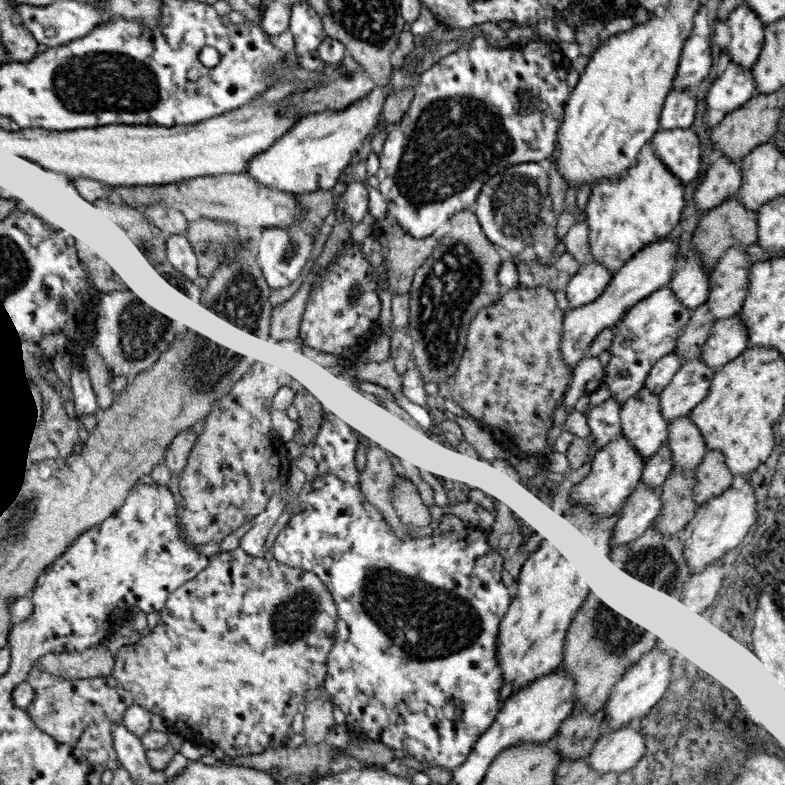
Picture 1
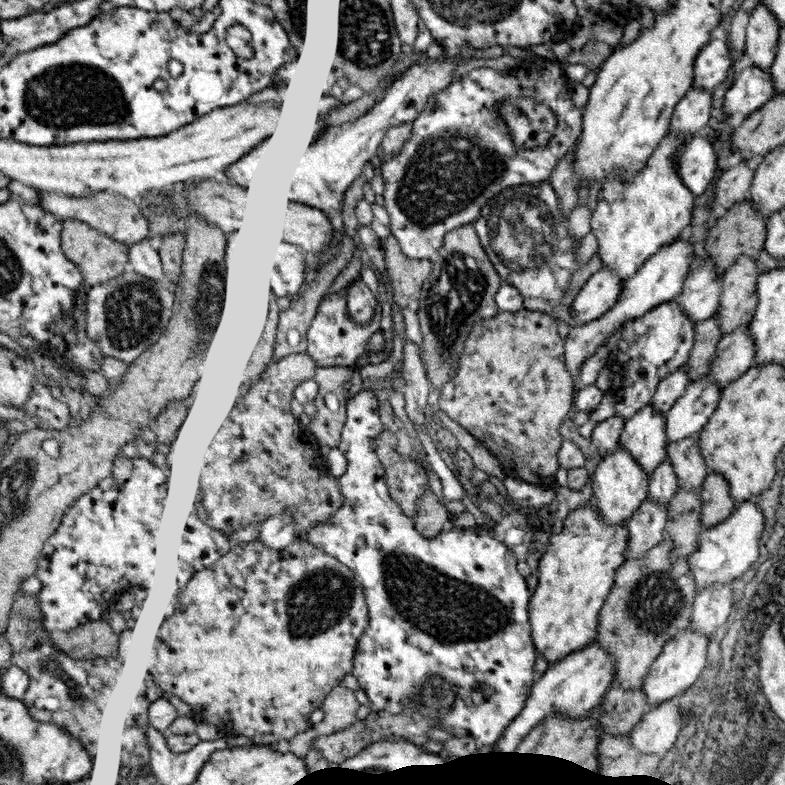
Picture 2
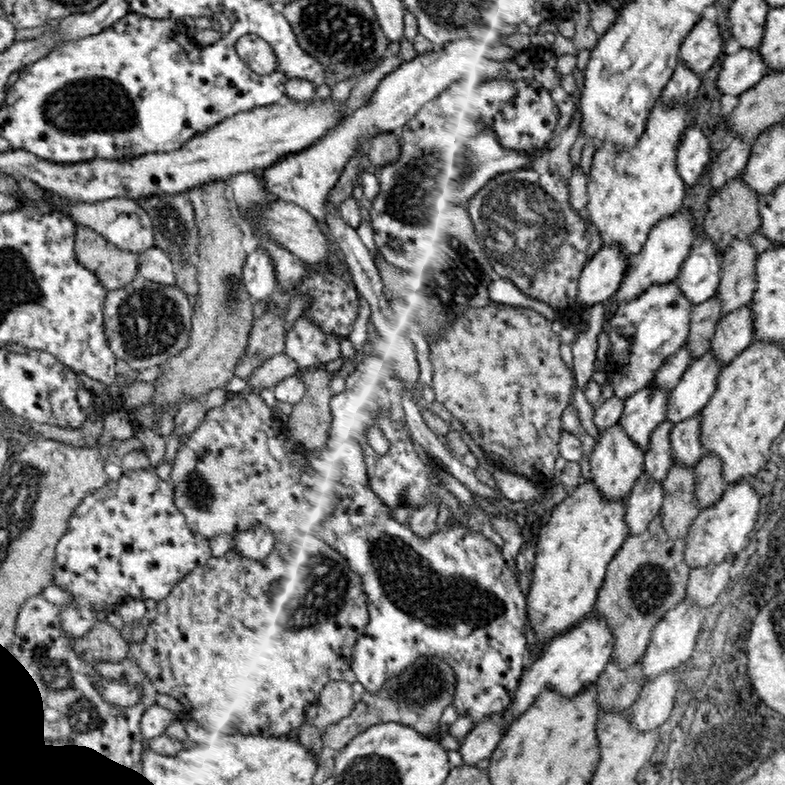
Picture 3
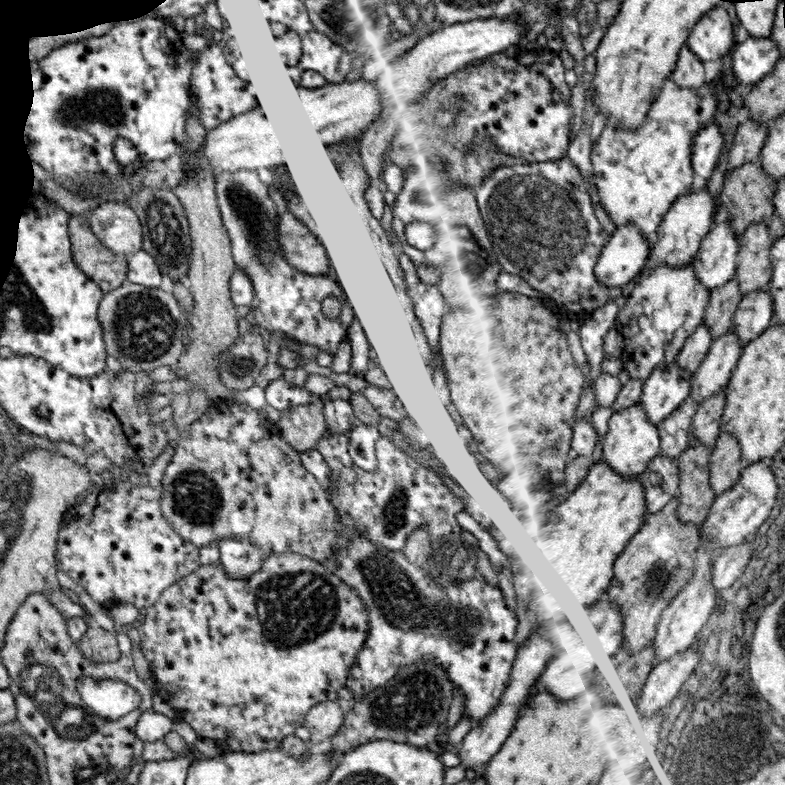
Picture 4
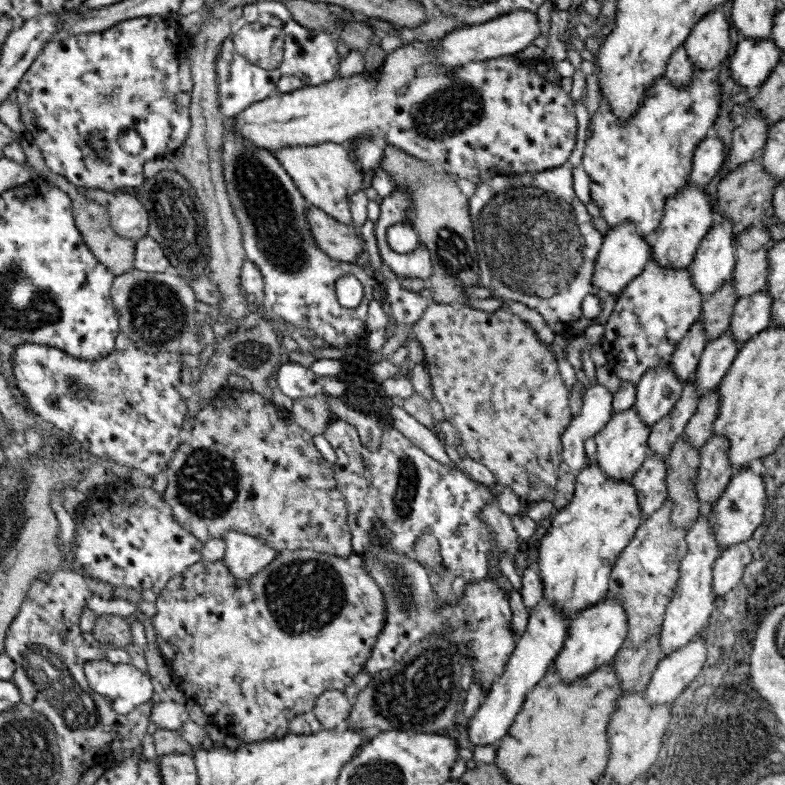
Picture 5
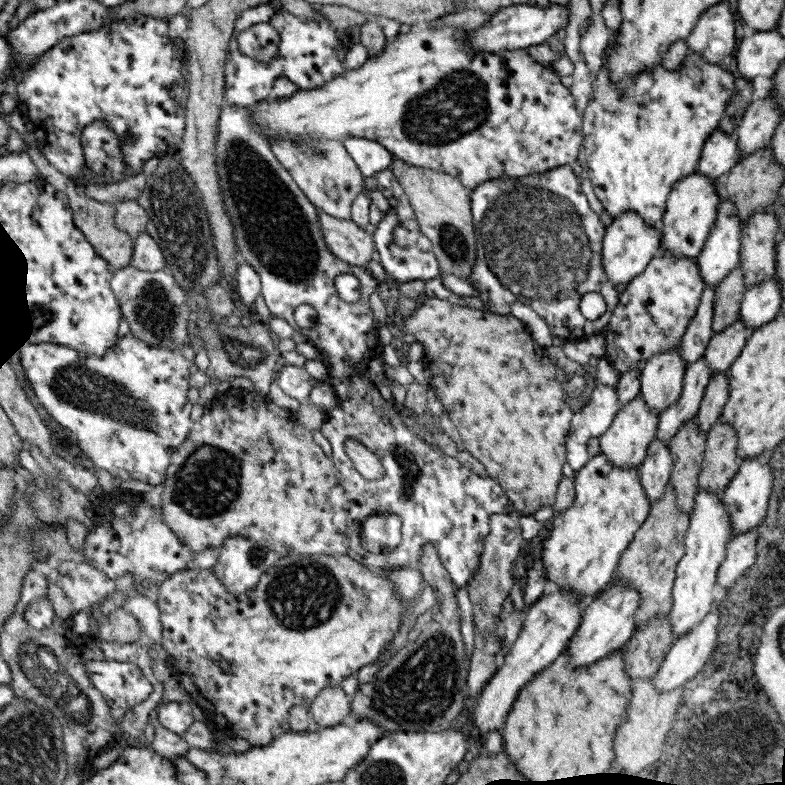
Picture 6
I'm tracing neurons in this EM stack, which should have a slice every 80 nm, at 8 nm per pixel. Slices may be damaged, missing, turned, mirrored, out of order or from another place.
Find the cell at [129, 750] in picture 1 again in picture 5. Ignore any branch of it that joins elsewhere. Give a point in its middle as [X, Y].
[178, 771]

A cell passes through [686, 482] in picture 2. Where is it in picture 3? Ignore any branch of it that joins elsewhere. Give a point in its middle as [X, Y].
[686, 441]

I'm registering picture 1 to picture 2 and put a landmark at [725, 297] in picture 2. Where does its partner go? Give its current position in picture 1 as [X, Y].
[727, 276]

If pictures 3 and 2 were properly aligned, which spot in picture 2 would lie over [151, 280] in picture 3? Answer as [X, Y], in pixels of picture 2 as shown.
[138, 269]

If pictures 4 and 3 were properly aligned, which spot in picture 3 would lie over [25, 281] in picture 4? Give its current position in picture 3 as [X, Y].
[31, 277]

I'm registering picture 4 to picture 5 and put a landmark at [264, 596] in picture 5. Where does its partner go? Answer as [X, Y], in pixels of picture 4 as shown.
[254, 608]

